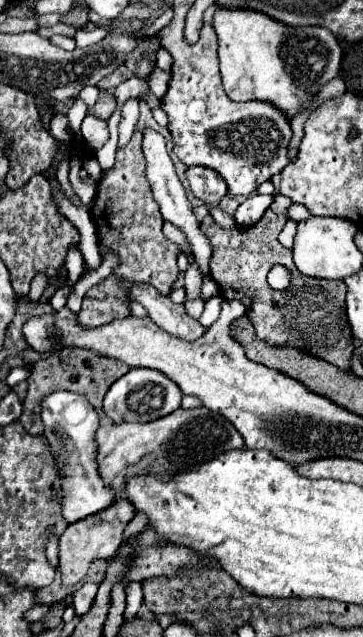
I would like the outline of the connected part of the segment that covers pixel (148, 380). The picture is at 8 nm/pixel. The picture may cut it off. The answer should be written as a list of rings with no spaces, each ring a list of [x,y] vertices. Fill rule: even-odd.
[[[130,369],[120,381],[114,381],[104,397],[104,413],[114,423],[128,423],[128,421],[140,421],[148,423],[154,419],[160,419],[164,415],[170,415],[180,407],[182,393],[180,387],[176,387],[174,381],[168,381],[164,373],[156,373],[154,369]]]

